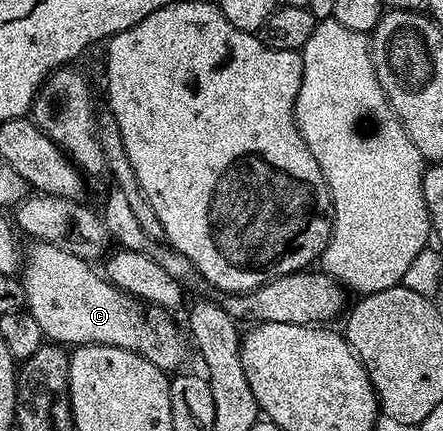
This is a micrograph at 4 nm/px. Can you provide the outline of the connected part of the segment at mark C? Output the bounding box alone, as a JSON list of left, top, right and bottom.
[22,241,190,373]

